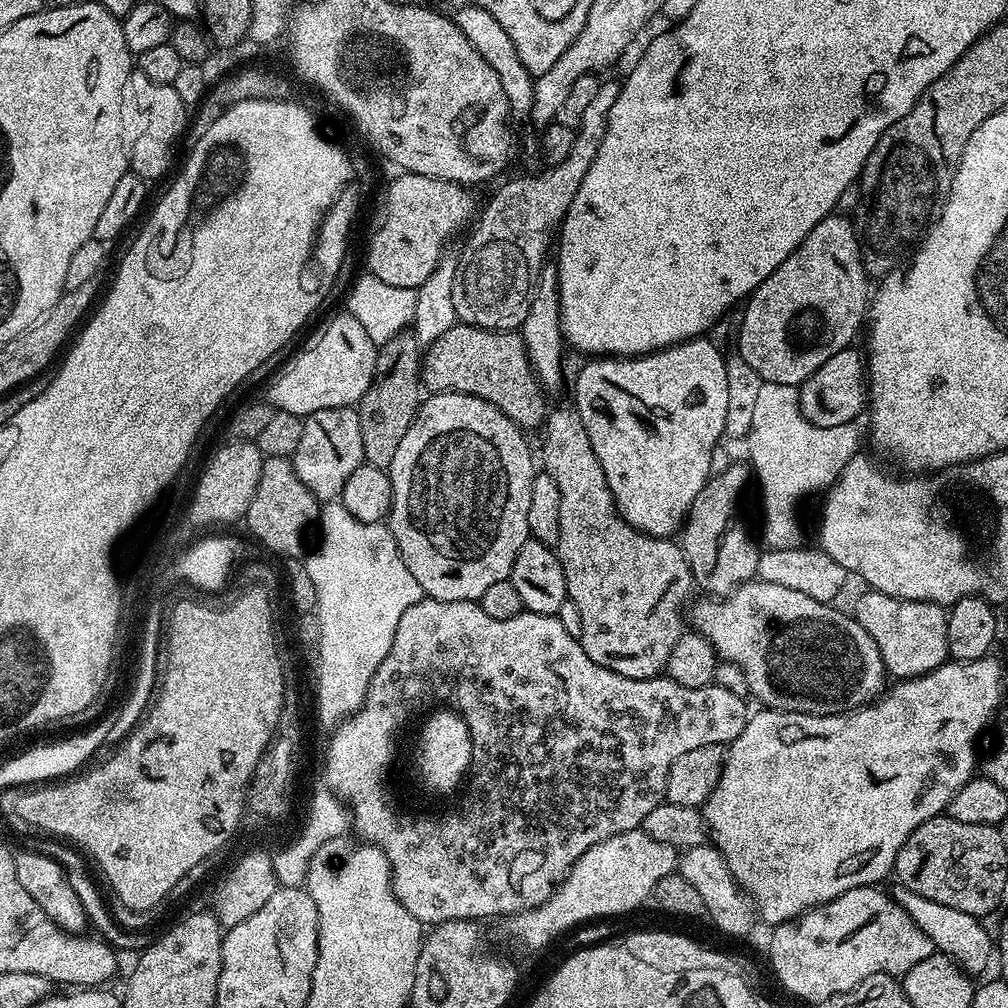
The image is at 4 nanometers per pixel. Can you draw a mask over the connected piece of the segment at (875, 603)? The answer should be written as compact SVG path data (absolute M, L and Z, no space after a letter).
M864 590L856 600L854 615L857 622L874 638L878 654L882 654L885 673L897 681L913 680L949 659L946 626L947 611L929 600L903 600L875 590Z

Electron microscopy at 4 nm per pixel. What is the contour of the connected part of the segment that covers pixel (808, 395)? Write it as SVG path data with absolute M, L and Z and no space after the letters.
M849 346L838 350L834 358L822 362L810 378L799 385L800 409L814 426L842 426L859 421L860 411L866 408L866 360Z

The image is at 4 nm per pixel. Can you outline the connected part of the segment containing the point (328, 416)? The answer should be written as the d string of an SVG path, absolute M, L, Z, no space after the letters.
M349 406L314 410L309 416L303 417L301 428L302 434L297 449L290 456L292 469L298 474L302 486L306 486L306 490L310 490L317 500L321 502L335 501L346 486L346 478L350 478L350 474L354 474L354 470L358 470L358 466L365 463L364 451L362 450L362 430L358 422L356 408Z

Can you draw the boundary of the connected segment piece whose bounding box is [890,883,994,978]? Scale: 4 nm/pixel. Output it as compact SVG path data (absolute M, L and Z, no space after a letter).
M897 883L896 889L891 889L890 895L910 914L914 926L918 926L932 940L932 947L937 952L943 952L951 960L956 961L969 976L979 977L979 972L988 968L988 963L994 960L994 936L983 928L981 917L962 914L962 910L953 910L951 906L942 906L942 902L930 902L930 898L922 898L914 894L905 884Z

